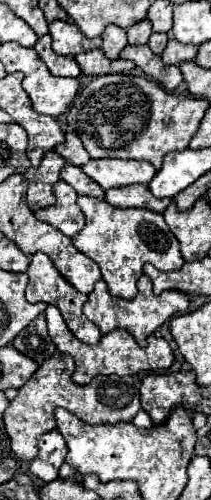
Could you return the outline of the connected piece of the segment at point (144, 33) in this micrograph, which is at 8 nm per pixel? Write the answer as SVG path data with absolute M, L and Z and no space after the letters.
M144 18L138 24L134 24L134 26L128 28L128 44L146 44L148 38L150 38L150 34L152 34L150 20Z

